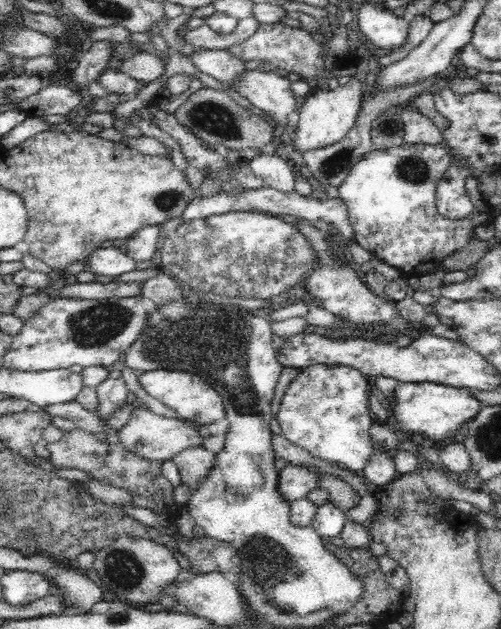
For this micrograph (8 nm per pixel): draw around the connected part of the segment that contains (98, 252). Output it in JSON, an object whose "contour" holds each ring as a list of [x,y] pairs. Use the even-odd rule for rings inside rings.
{"contour":[[[96,247],[86,259],[86,265],[90,271],[98,275],[116,277],[122,273],[130,273],[136,269],[136,260],[115,247]]]}

